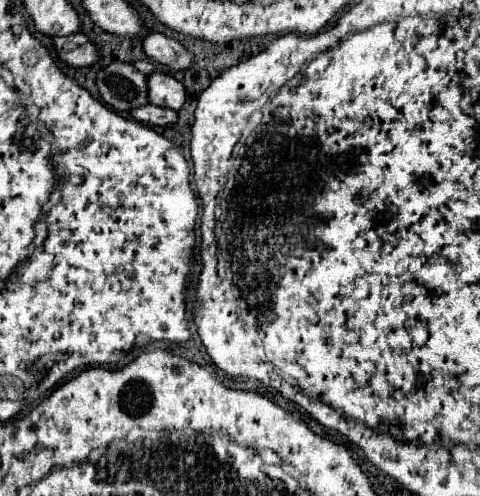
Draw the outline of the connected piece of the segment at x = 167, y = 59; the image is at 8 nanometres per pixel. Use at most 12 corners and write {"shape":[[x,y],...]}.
{"shape":[[147,33],[143,51],[157,63],[181,71],[191,53],[163,33]]}

